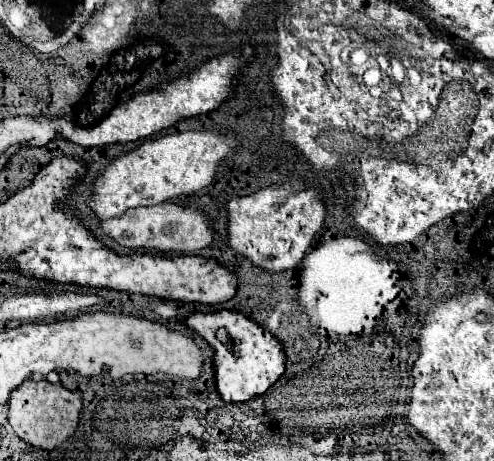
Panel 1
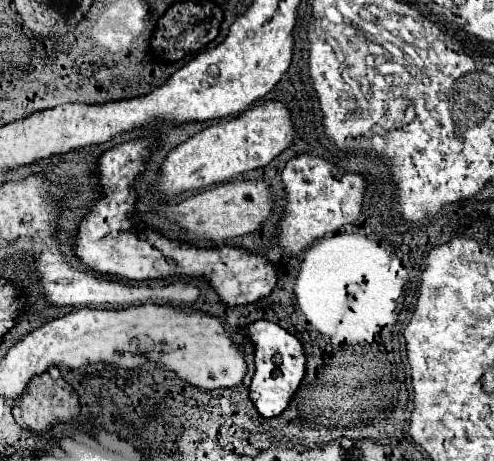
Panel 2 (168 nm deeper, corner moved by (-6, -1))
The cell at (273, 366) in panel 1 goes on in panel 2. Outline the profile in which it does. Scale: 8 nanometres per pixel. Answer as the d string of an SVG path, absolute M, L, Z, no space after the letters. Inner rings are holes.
M255 321L245 325L243 333L255 347L255 375L249 385L249 399L263 417L277 417L287 409L293 393L305 375L305 353L299 339L283 327L269 321Z

